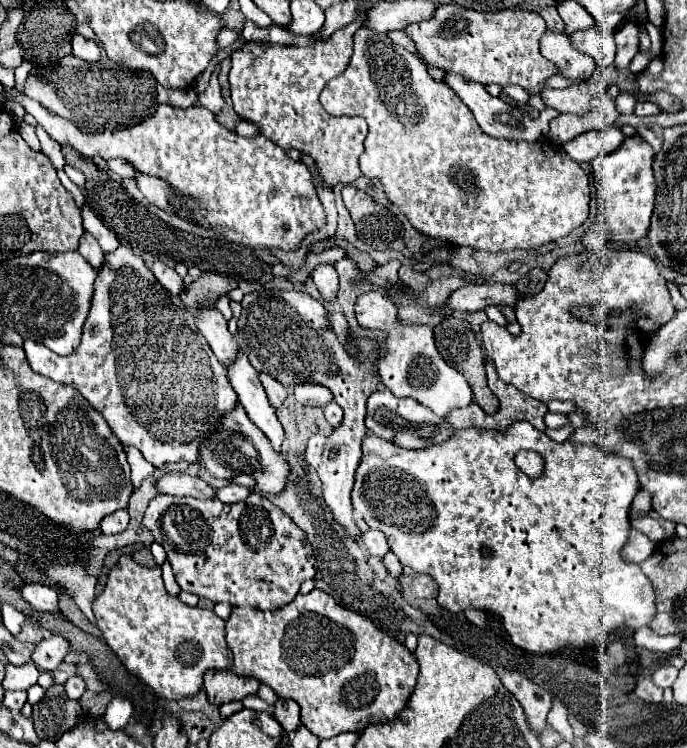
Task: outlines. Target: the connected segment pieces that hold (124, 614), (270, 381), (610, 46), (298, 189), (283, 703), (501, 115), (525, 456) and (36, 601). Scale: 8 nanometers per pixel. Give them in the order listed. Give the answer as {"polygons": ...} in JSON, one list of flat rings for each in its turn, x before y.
{"polygons":[[[120,556,92,610,106,644,122,664,130,666,130,672,140,674,166,700,192,698,202,688,206,670,228,670,232,666,232,656,224,640,226,622,212,610,192,608,170,596,158,566,144,568,132,556]],[[264,372,260,374,260,382,264,384,264,390,266,390,266,394,268,394,270,404,272,404,274,408,280,408,282,402,286,400,286,396,288,396,288,388,282,386,278,380,274,380,270,374,264,374]],[[588,28,570,34,570,42,574,48,578,48,578,52,588,54,598,68,614,66,616,46,614,46,614,36,610,32,598,32,596,28]],[[4,87,5,102,12,98,18,100,56,142,60,144,68,142,82,156,98,154,104,160,122,158,130,162,138,172,162,178,174,188,174,198,170,198,170,202,178,210,186,208,186,216,180,216,180,218,194,222,202,228,210,228,230,242,236,242,248,248,280,248,284,252,294,252,300,248,302,240,310,232,316,232,326,226,326,214,318,200,312,174,300,160,288,158,288,154,280,146,276,146,272,140,264,136,252,136,252,138,238,136,236,132,224,128,216,120,216,116,204,106,190,106,182,110,168,104,160,104,150,118,146,118,144,122,132,128,116,130,116,132,84,134,70,120,54,116,38,102]],[[278,698,276,704,274,704,274,712,272,716,280,722,280,726,286,730,286,732,294,732,300,724,300,712,298,712,298,706,296,702,292,700,282,700]],[[444,72,444,82,462,98,462,102,466,106,470,106,470,110,474,112,480,128,490,134,490,136,498,136,498,138,508,138,508,140,540,140,546,138,549,132,549,122,559,115,559,112,553,108,546,107,539,113,537,118,530,118,526,112,522,112,518,106,512,106,510,102,502,100,500,96,492,96,486,92,486,86,466,80,454,72]],[[518,452,516,464,528,476,538,476,538,472,542,472,542,458,536,452]],[[24,584,22,598,32,604,36,610,44,612,58,612,58,592,46,584]]]}

